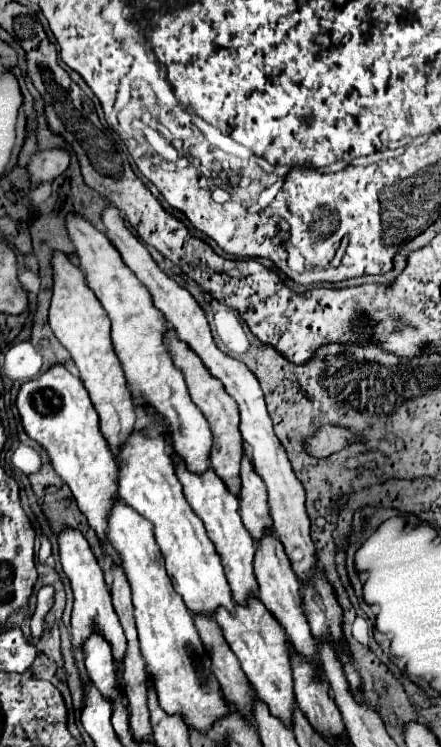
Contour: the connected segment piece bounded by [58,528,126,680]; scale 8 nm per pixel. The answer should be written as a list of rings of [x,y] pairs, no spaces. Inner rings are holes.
[[[62,528],[60,534],[58,534],[58,546],[60,546],[60,562],[62,562],[62,570],[64,574],[68,576],[70,580],[70,586],[72,586],[72,592],[74,592],[74,610],[72,610],[72,644],[76,646],[76,664],[78,664],[78,670],[80,670],[80,676],[82,680],[88,680],[86,676],[86,670],[84,670],[84,664],[82,664],[82,642],[84,638],[88,638],[88,632],[92,630],[92,626],[98,626],[100,632],[108,638],[108,642],[112,644],[112,650],[114,650],[114,658],[118,660],[118,664],[122,664],[122,656],[124,656],[124,650],[126,650],[126,638],[124,638],[124,632],[122,632],[122,626],[118,622],[118,616],[112,608],[112,602],[110,602],[110,592],[106,588],[106,582],[104,582],[104,572],[90,548],[90,544],[86,542],[84,534],[76,528]]]

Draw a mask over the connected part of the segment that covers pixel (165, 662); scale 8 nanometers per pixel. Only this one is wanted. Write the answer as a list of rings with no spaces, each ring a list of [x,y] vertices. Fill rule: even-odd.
[[[120,498],[112,504],[106,520],[106,540],[120,556],[122,568],[132,586],[132,604],[140,650],[146,660],[146,674],[158,690],[160,706],[168,714],[180,712],[188,726],[210,730],[214,720],[224,716],[228,708],[220,694],[220,684],[210,670],[210,658],[192,624],[192,616],[184,606],[180,594],[172,590],[164,568],[164,558],[158,550],[158,544],[154,542],[152,526]]]

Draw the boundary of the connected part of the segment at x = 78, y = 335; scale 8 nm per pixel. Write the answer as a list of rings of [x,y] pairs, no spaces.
[[[54,252],[52,256],[52,300],[48,310],[48,324],[60,344],[70,352],[74,364],[78,366],[80,378],[84,380],[86,390],[90,392],[90,400],[100,416],[100,430],[108,440],[112,454],[116,458],[116,450],[120,442],[132,432],[136,422],[136,406],[132,402],[132,394],[128,390],[124,370],[120,360],[116,358],[110,342],[110,322],[100,306],[98,298],[88,288],[82,270],[70,262],[64,252]]]

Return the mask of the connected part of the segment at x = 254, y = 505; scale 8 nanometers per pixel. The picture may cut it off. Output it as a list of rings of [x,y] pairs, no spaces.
[[[244,454],[242,456],[242,470],[240,470],[240,514],[242,522],[252,534],[252,538],[260,538],[268,526],[272,526],[268,502],[266,502],[266,486],[262,478],[256,474],[252,460]]]

